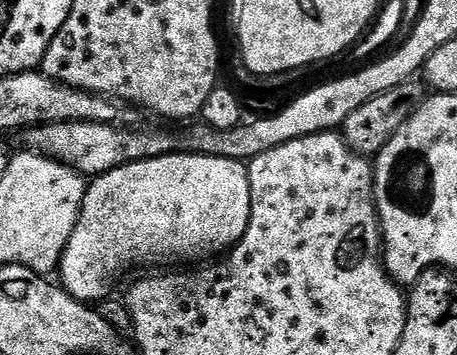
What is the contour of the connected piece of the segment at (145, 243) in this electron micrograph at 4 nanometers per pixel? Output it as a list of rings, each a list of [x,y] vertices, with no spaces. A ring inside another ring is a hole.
[[[168,153],[166,157],[146,159],[146,161],[131,161],[128,165],[112,169],[94,177],[88,182],[85,198],[81,204],[79,215],[73,234],[67,243],[61,264],[59,266],[60,284],[66,289],[76,301],[86,303],[100,303],[114,292],[113,280],[117,273],[121,273],[133,260],[136,259],[141,265],[157,265],[153,267],[165,267],[168,261],[193,261],[196,257],[205,257],[208,253],[224,254],[226,250],[237,244],[241,236],[247,231],[247,223],[251,219],[251,183],[249,182],[249,166],[246,162],[227,159],[226,157],[208,157],[202,153]]]

